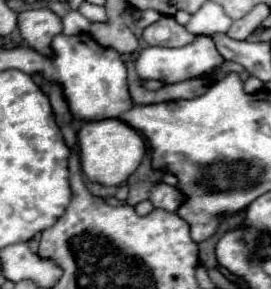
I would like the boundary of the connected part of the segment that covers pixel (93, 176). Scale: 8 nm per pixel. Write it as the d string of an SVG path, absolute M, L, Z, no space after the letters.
M114 118L86 122L78 132L78 144L80 144L82 172L86 172L86 178L90 182L104 186L120 186L122 182L126 182L130 174L134 174L134 170L140 166L146 154L146 144L142 136L122 120Z

